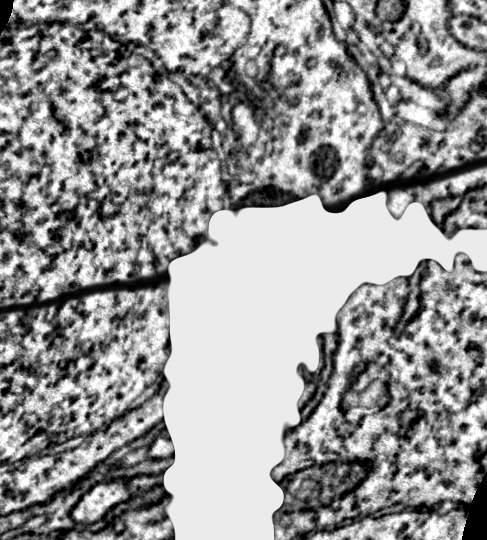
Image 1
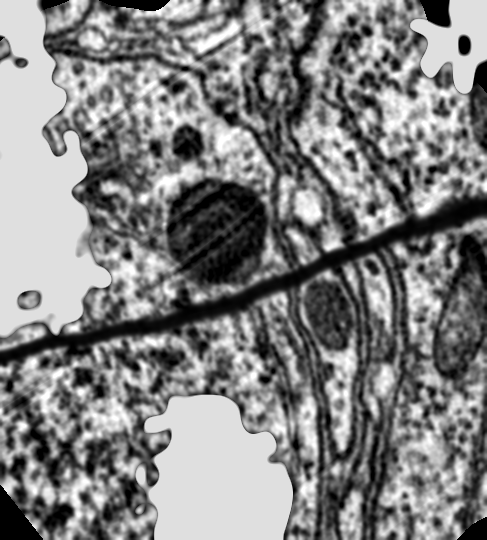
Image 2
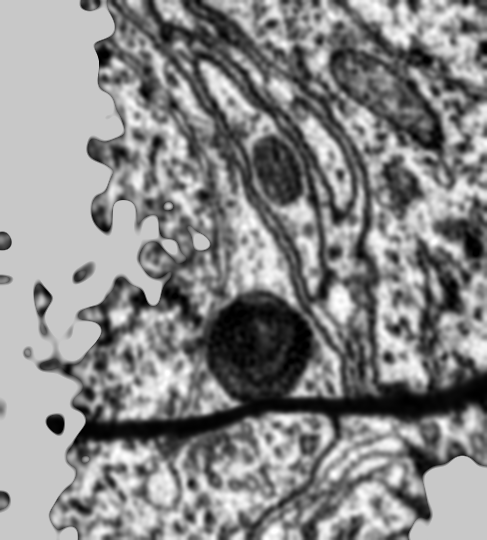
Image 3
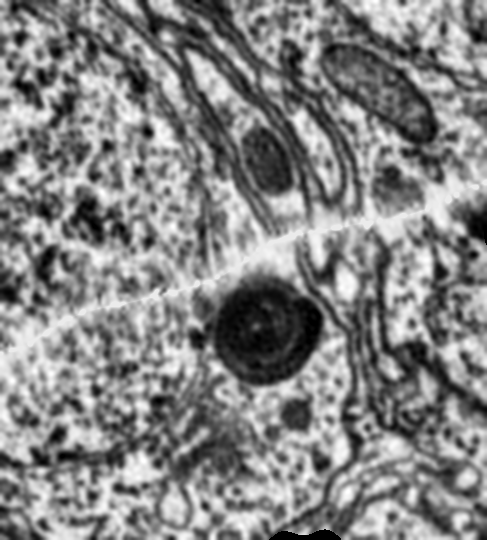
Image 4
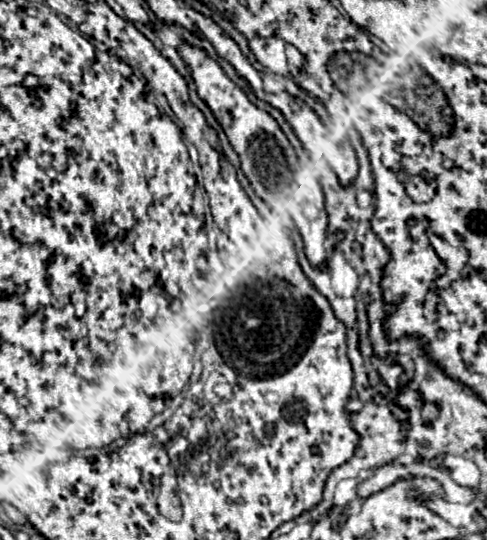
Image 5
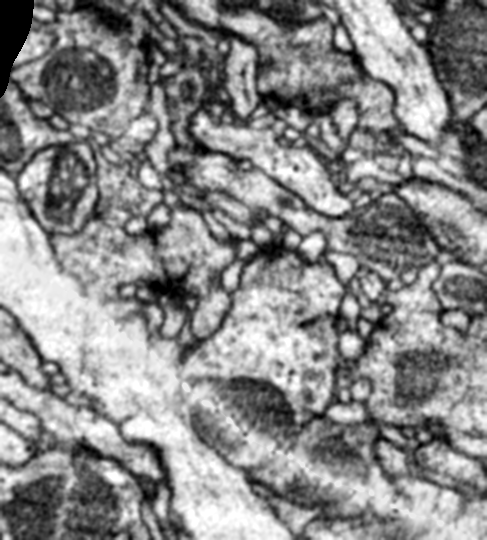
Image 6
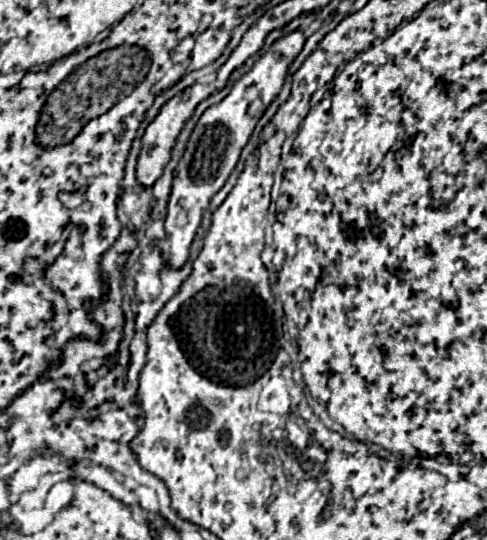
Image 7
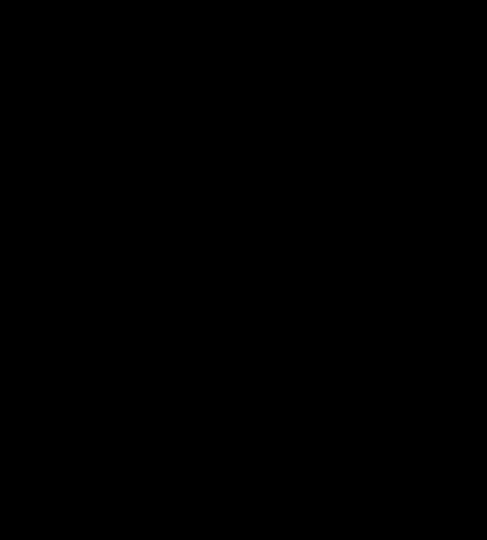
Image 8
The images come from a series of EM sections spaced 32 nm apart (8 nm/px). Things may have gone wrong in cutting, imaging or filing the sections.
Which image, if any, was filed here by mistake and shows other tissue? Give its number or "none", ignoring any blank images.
6

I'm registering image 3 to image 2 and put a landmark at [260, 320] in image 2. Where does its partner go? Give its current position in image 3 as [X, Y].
[219, 213]

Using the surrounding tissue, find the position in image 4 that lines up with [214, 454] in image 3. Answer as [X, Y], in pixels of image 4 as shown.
[227, 475]

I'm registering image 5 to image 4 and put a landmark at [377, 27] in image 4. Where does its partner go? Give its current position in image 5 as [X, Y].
[380, 31]

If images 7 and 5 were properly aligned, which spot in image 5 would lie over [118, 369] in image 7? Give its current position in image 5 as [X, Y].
[375, 362]

